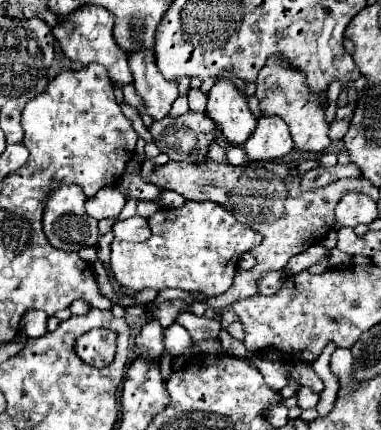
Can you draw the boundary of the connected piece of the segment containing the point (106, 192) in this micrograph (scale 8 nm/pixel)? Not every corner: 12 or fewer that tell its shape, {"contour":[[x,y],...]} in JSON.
{"contour":[[119,186],[85,202],[91,218],[117,218],[125,206]]}

